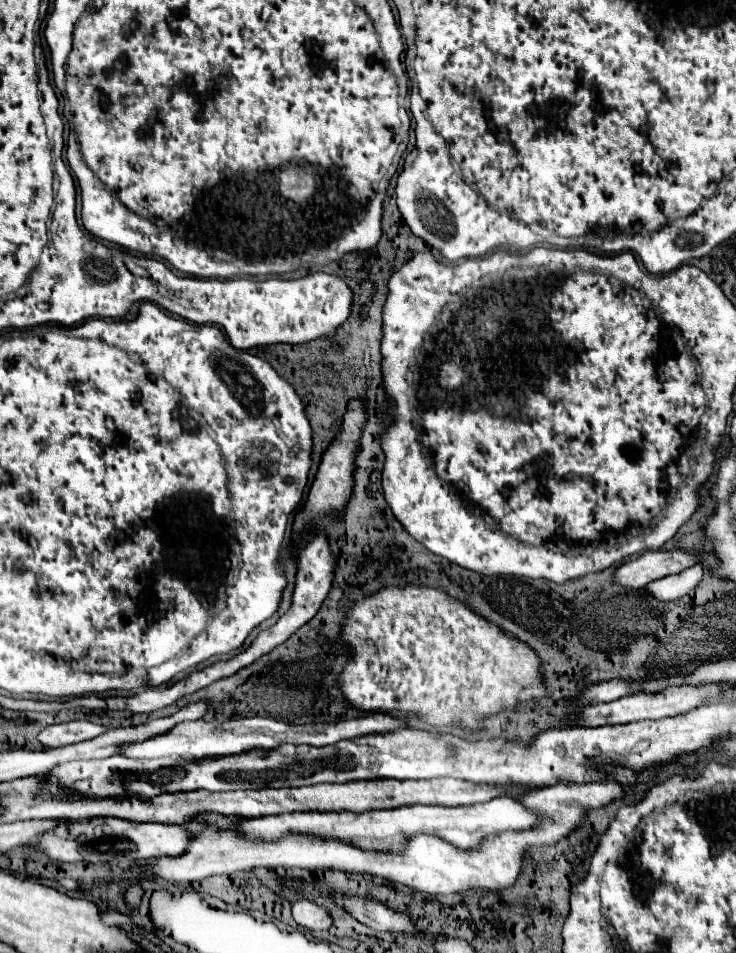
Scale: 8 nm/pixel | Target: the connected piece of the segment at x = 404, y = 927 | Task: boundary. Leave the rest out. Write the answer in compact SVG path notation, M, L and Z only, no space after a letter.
M339 896L333 898L335 902L341 902L359 922L363 922L369 928L375 930L395 930L395 932L415 932L409 916L393 912L385 904L377 900L363 900L363 898L351 898L351 896Z

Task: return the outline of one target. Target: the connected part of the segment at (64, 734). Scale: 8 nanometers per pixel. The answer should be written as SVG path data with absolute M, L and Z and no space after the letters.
M73 720L73 722L65 722L65 724L47 726L37 738L45 748L57 748L57 746L67 746L67 744L91 740L99 734L105 734L107 730L111 730L111 728L93 724L89 720Z

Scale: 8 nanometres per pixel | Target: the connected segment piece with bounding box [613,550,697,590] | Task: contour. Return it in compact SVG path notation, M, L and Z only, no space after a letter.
M649 550L641 554L637 560L629 560L621 564L613 574L613 582L621 584L623 588L637 590L653 580L679 574L685 568L693 566L695 562L697 558L693 554L687 554L681 550L671 550L671 552Z

